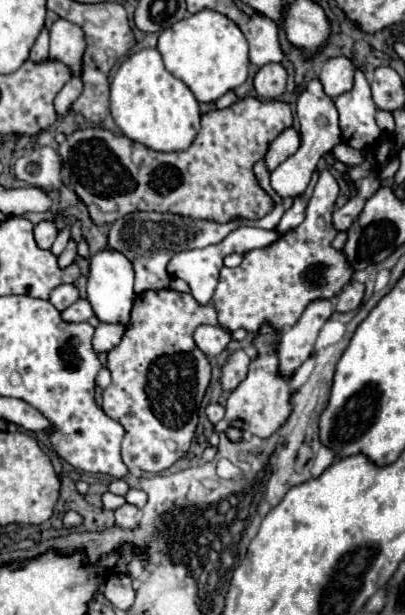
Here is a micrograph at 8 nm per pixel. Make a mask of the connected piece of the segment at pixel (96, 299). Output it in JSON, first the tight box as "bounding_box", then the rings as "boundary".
{"bounding_box":[86,250,134,324],"boundary":[[[100,250],[90,260],[90,274],[86,284],[88,302],[96,314],[96,318],[104,324],[128,324],[130,310],[134,302],[134,270],[130,260],[114,250]]]}

